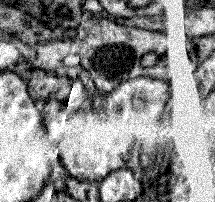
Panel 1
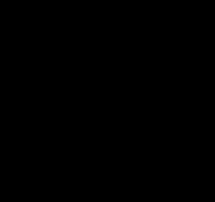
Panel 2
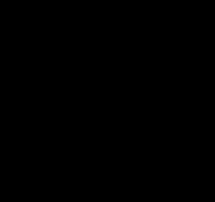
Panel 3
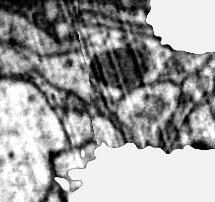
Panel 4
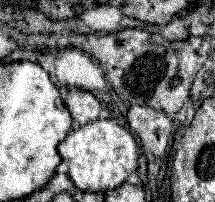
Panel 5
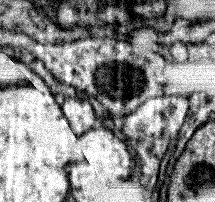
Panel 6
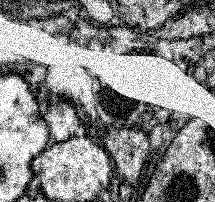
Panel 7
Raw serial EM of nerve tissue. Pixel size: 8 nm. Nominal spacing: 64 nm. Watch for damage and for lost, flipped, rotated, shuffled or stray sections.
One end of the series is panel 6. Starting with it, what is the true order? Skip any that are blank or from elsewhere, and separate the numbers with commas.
6, 4, 1, 7, 5

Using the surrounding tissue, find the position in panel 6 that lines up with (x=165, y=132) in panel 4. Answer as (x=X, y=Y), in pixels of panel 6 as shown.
(x=170, y=148)

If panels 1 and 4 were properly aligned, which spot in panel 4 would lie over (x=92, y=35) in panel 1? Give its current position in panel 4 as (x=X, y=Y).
(x=100, y=45)

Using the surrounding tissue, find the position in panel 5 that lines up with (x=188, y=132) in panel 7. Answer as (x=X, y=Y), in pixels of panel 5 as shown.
(x=208, y=110)

